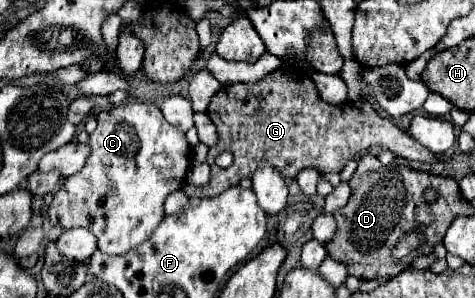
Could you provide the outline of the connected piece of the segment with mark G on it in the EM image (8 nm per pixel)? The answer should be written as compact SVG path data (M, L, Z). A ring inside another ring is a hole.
M288 64L252 84L238 82L222 86L208 106L208 116L218 132L218 142L208 150L208 164L212 168L210 182L200 188L194 188L194 184L182 186L182 192L190 198L216 196L226 188L236 186L244 176L252 176L258 162L264 158L268 158L268 162L272 162L286 178L298 176L304 168L314 168L320 174L342 172L348 160L358 158L360 152L372 146L386 148L406 160L428 164L442 160L442 156L424 150L420 142L396 128L390 120L380 118L368 102L362 108L354 108L348 102L340 106L324 102L310 78L310 72ZM224 150L234 154L234 162L226 170L214 164L214 158Z

